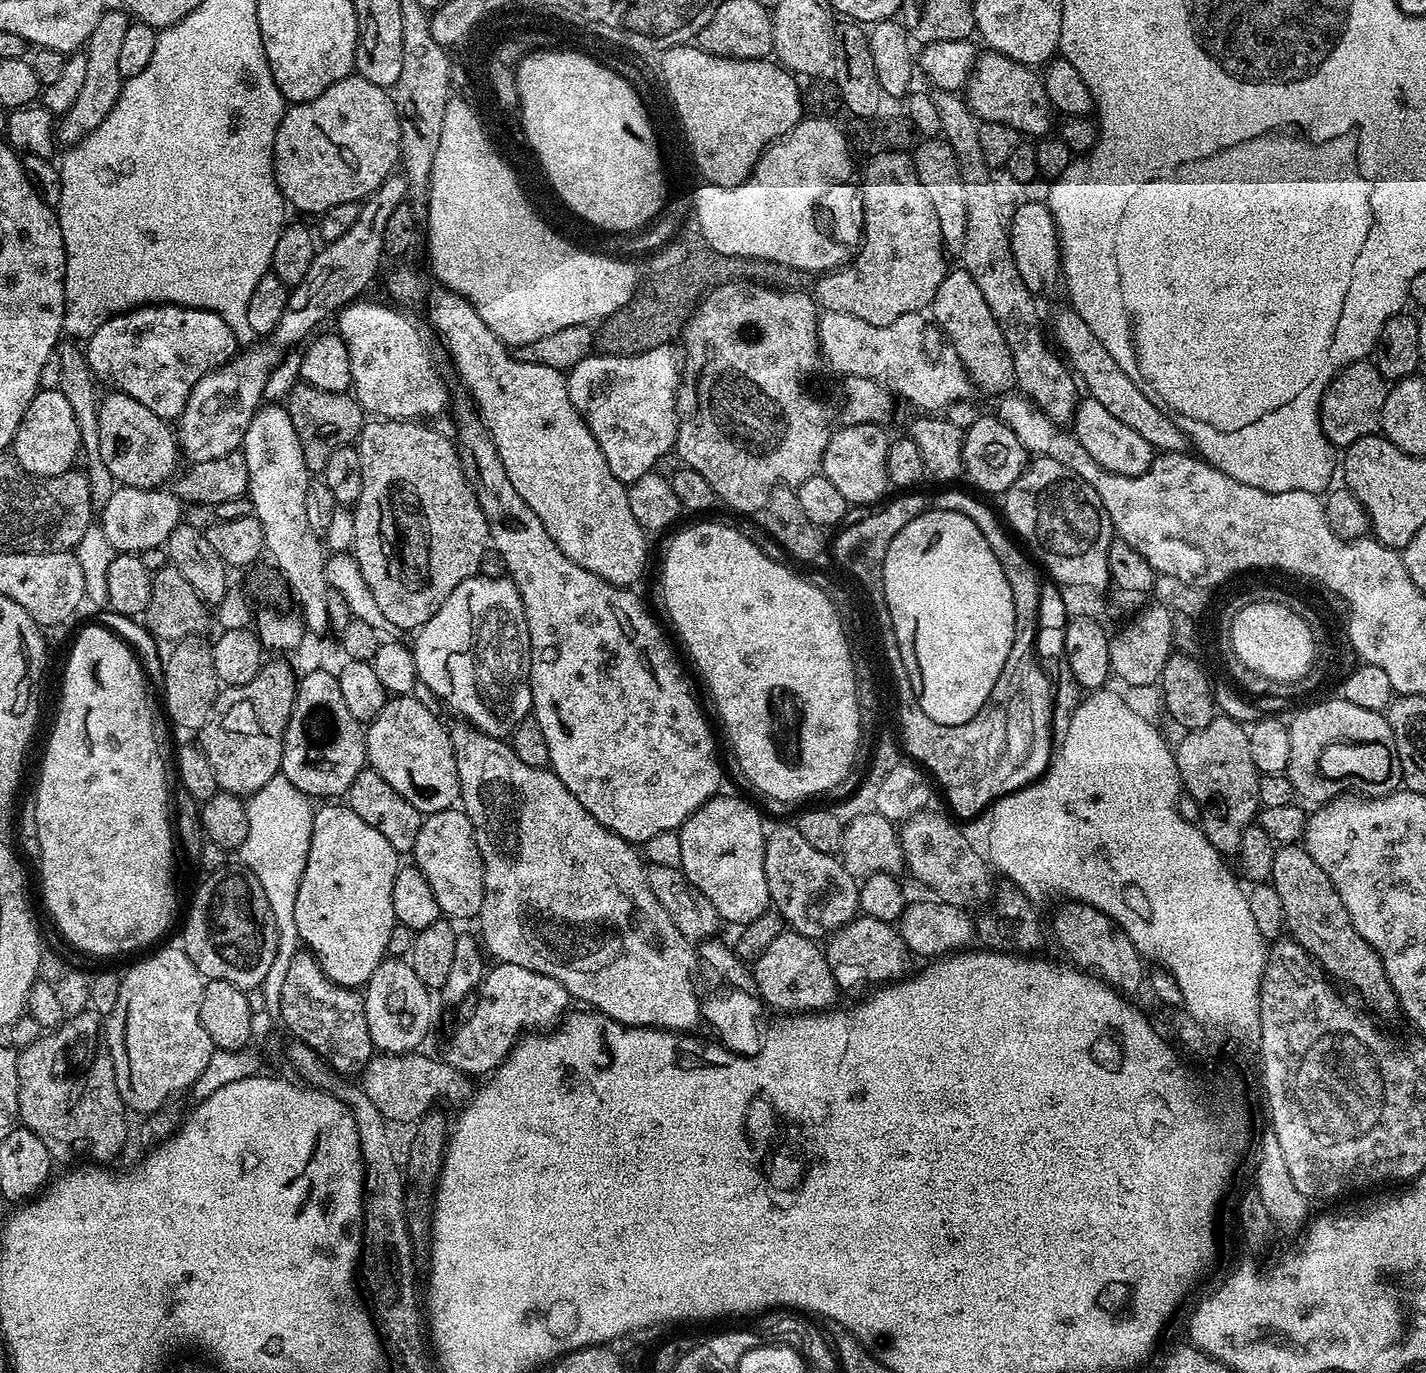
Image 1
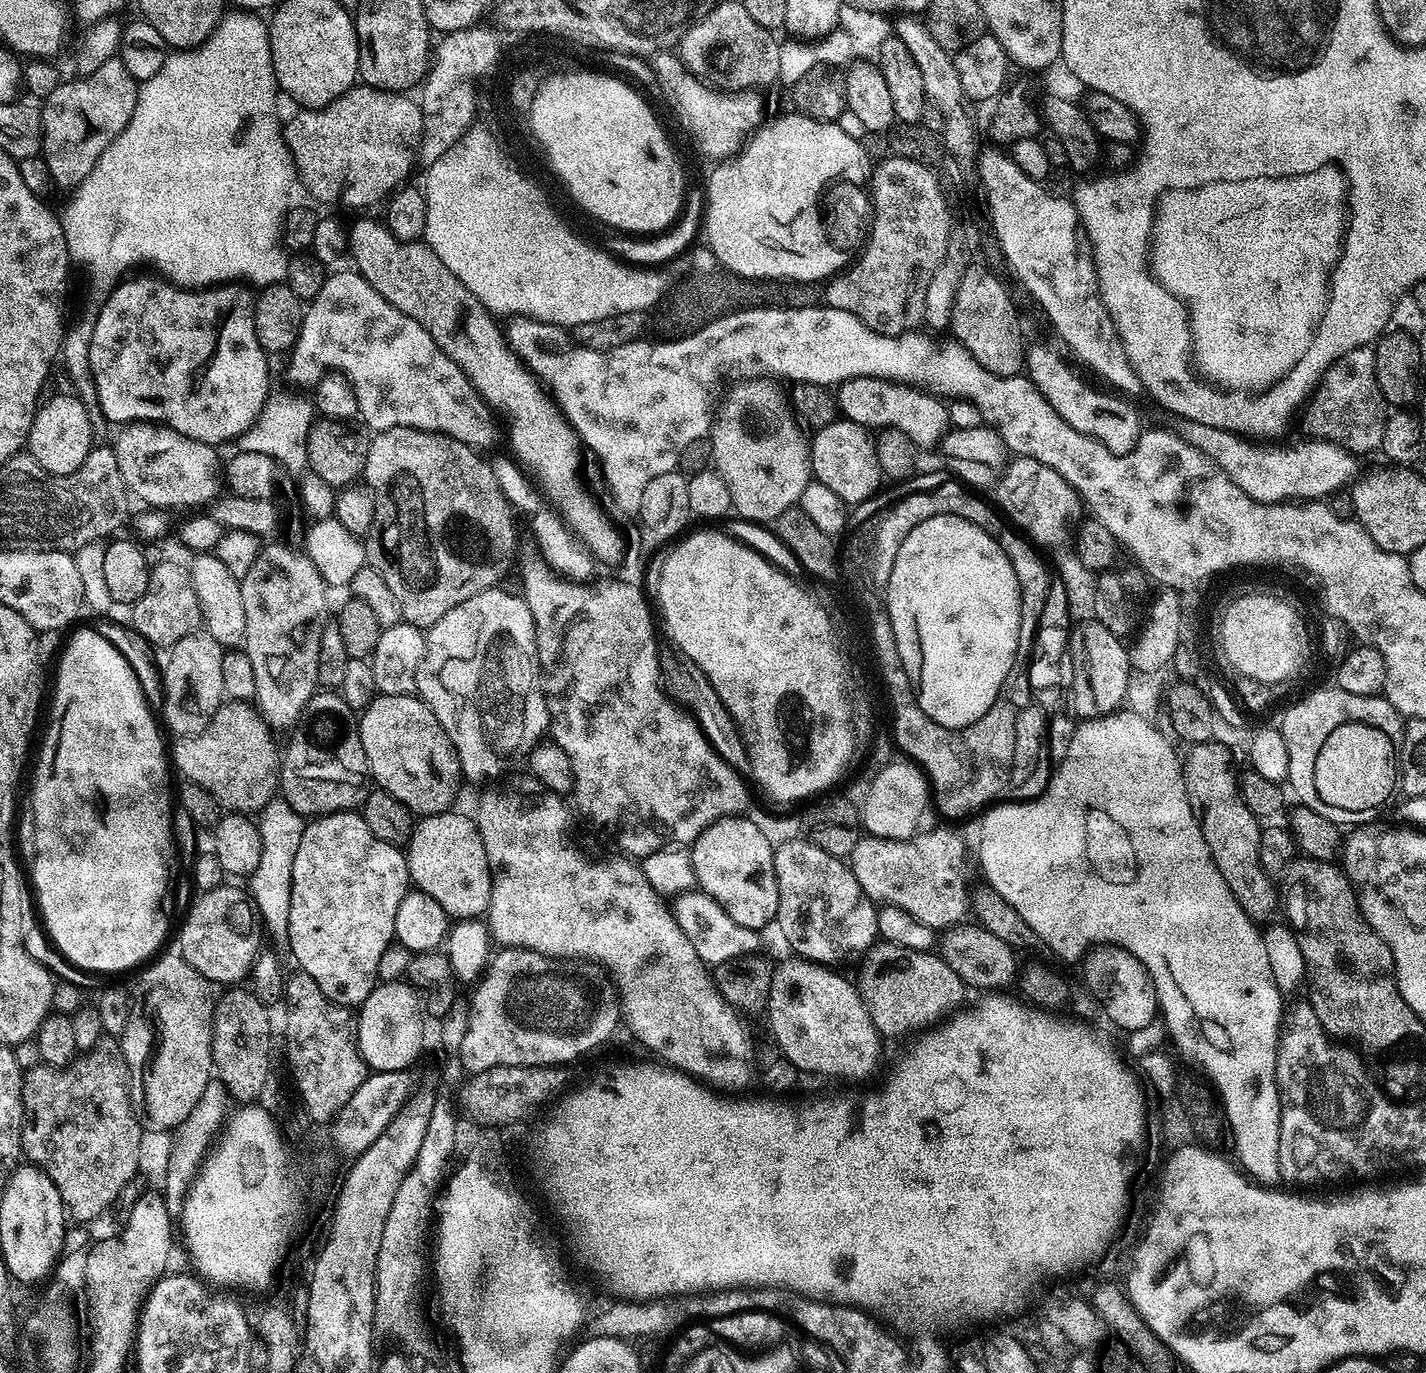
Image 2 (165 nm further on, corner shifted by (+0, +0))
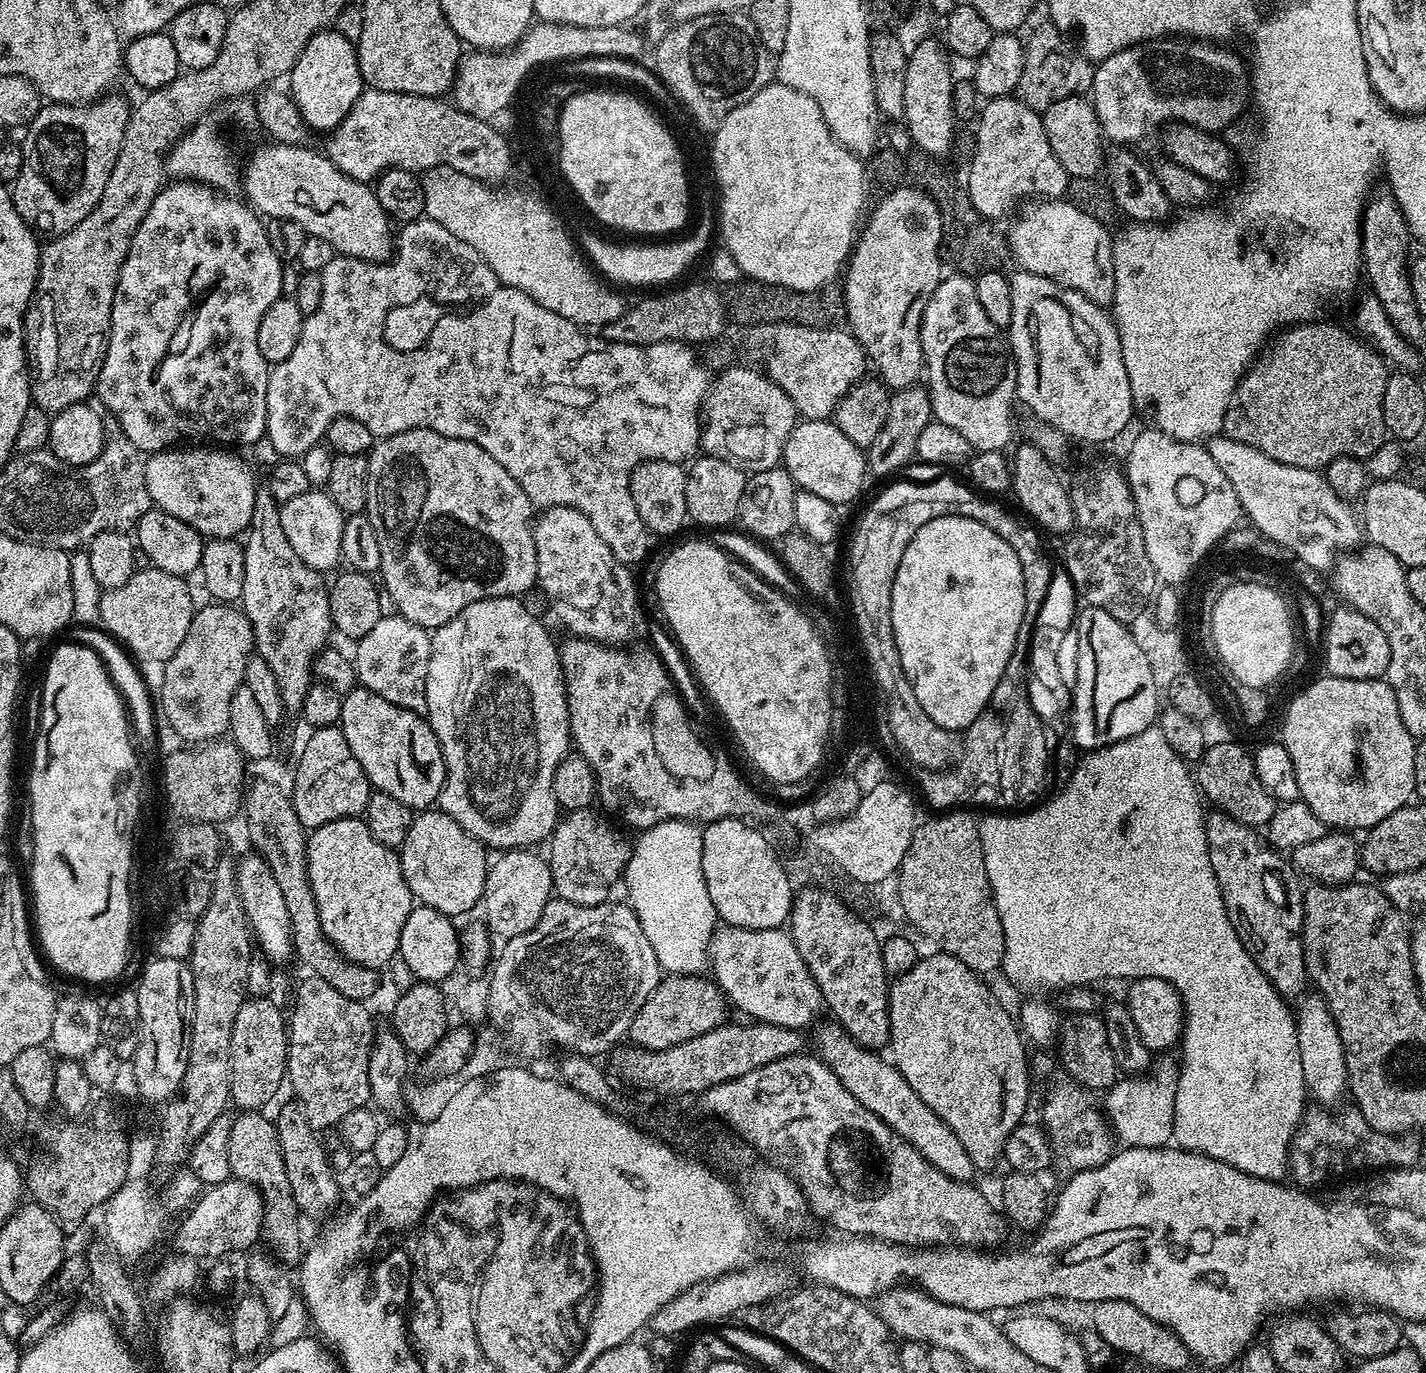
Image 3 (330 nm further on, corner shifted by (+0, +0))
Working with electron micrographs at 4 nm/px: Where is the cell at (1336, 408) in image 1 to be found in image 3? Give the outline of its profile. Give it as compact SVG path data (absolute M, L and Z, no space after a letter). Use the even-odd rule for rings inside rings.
M1318 323L1294 324L1287 330L1281 331L1275 337L1275 340L1277 339L1276 345L1274 345L1274 340L1274 343L1271 345L1271 348L1273 347L1272 353L1269 354L1268 360L1261 359L1255 366L1249 367L1239 384L1237 384L1236 392L1233 394L1232 401L1228 404L1228 409L1224 415L1222 432L1223 435L1234 438L1234 442L1246 442L1246 446L1254 446L1258 450L1262 450L1262 454L1266 454L1283 464L1298 466L1299 468L1323 470L1328 467L1330 462L1334 462L1334 458L1342 458L1343 456L1371 458L1384 444L1386 429L1384 419L1382 418L1382 402L1386 394L1386 382L1390 375L1390 368L1384 357L1375 348L1369 346L1363 339L1357 338L1351 331L1349 331L1350 333L1343 332L1336 324Z

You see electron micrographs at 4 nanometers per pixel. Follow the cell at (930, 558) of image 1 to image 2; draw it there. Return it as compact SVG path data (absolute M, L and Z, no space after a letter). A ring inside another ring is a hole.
M942 514L928 517L926 522L918 522L913 526L910 534L906 534L906 538L895 545L895 555L890 560L890 567L887 571L888 587L884 591L883 600L887 605L889 624L893 630L901 666L908 675L909 682L912 683L917 706L927 716L934 718L934 722L938 722L938 726L965 728L978 722L978 718L982 718L982 714L986 714L986 710L990 710L990 706L994 706L994 702L998 698L998 690L1002 690L1002 682L1006 682L1012 664L1016 661L1018 626L1020 625L1020 591L1018 590L1018 574L1014 574L1014 566L1010 566L1010 558L1006 558L1002 546L998 546L996 539L990 534L986 534L986 530L974 526L974 522L970 522L966 518Z

